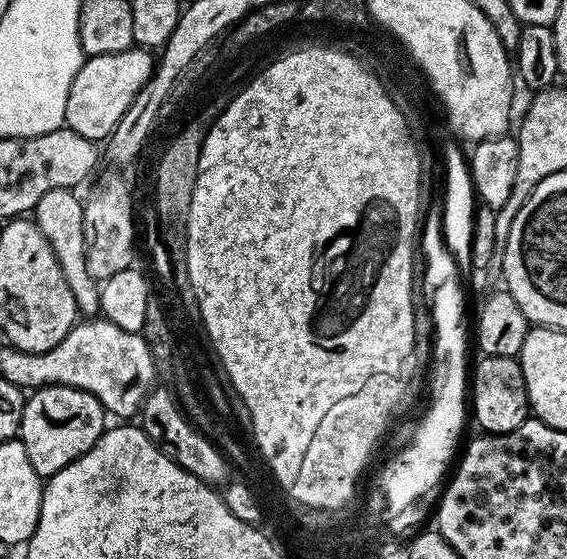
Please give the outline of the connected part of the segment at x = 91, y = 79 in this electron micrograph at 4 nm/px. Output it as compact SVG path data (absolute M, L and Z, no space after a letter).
M133 45L118 53L87 56L70 85L65 124L87 139L107 140L131 102L151 78L153 68L154 55L146 47Z

